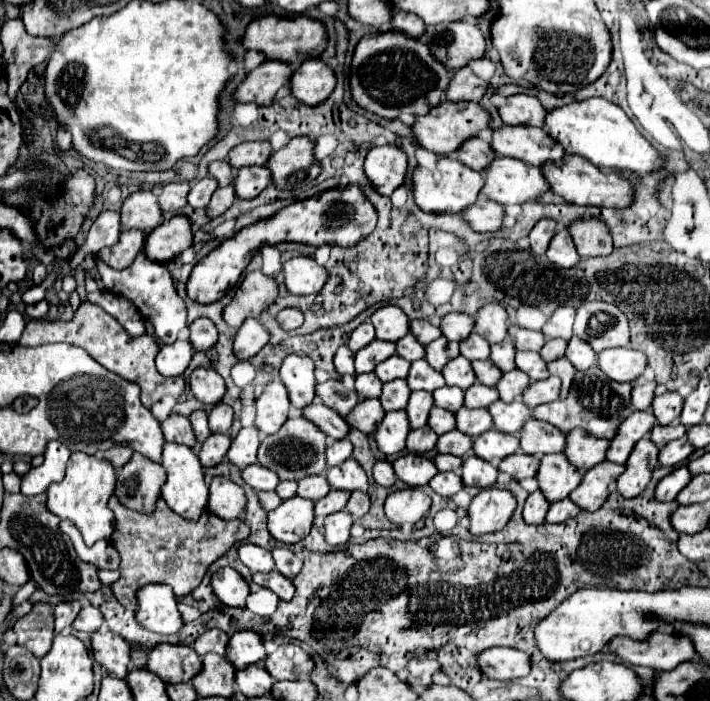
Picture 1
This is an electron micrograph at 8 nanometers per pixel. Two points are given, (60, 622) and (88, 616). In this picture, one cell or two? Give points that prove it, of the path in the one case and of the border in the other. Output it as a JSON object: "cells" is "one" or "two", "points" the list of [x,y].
{"cells":"two","points":[[71,627],[73,621],[75,621],[75,619],[77,618],[79,611],[82,609],[82,603]]}

